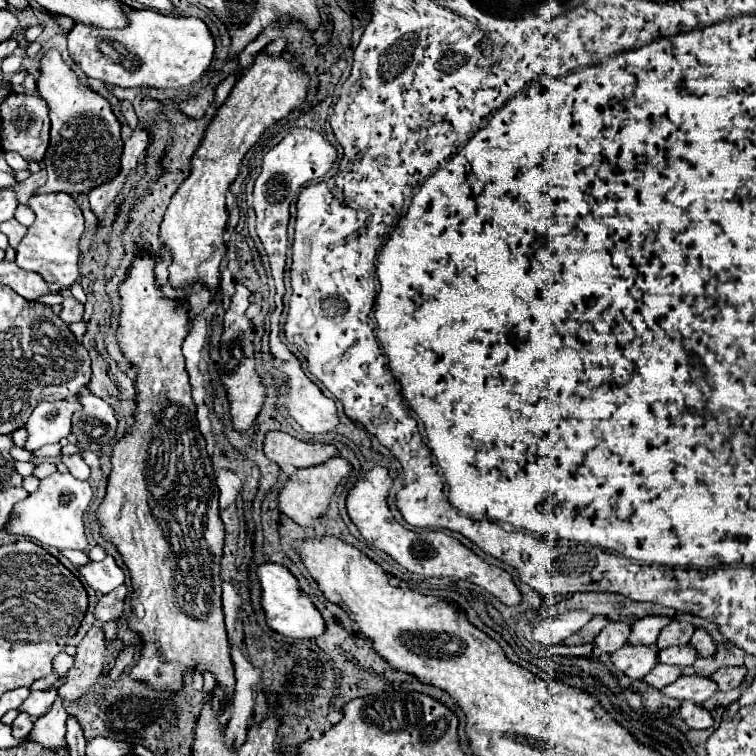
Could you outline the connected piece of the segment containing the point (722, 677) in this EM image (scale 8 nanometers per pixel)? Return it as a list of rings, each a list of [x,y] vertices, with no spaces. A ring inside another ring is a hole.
[[[722,666],[712,674],[712,678],[718,682],[718,690],[726,692],[726,690],[732,690],[738,684],[742,684],[746,672],[748,670],[744,666]]]

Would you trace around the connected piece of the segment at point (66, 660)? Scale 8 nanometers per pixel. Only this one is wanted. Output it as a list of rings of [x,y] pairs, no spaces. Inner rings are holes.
[[[60,652],[60,654],[54,658],[54,672],[58,670],[60,674],[64,674],[66,670],[72,668],[72,660],[74,660],[74,656],[70,656],[70,654],[66,654],[66,652]]]

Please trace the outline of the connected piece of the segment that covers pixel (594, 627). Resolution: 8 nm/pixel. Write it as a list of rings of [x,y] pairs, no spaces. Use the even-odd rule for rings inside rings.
[[[594,616],[578,634],[574,634],[572,638],[568,638],[564,644],[586,644],[586,642],[594,642],[594,638],[600,634],[600,630],[610,624],[612,620],[606,616]]]

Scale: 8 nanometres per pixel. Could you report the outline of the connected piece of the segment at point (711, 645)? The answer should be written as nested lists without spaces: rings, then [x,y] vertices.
[[[698,628],[694,632],[690,644],[698,650],[700,656],[714,656],[716,654],[716,642],[712,640],[712,636],[704,628]]]

